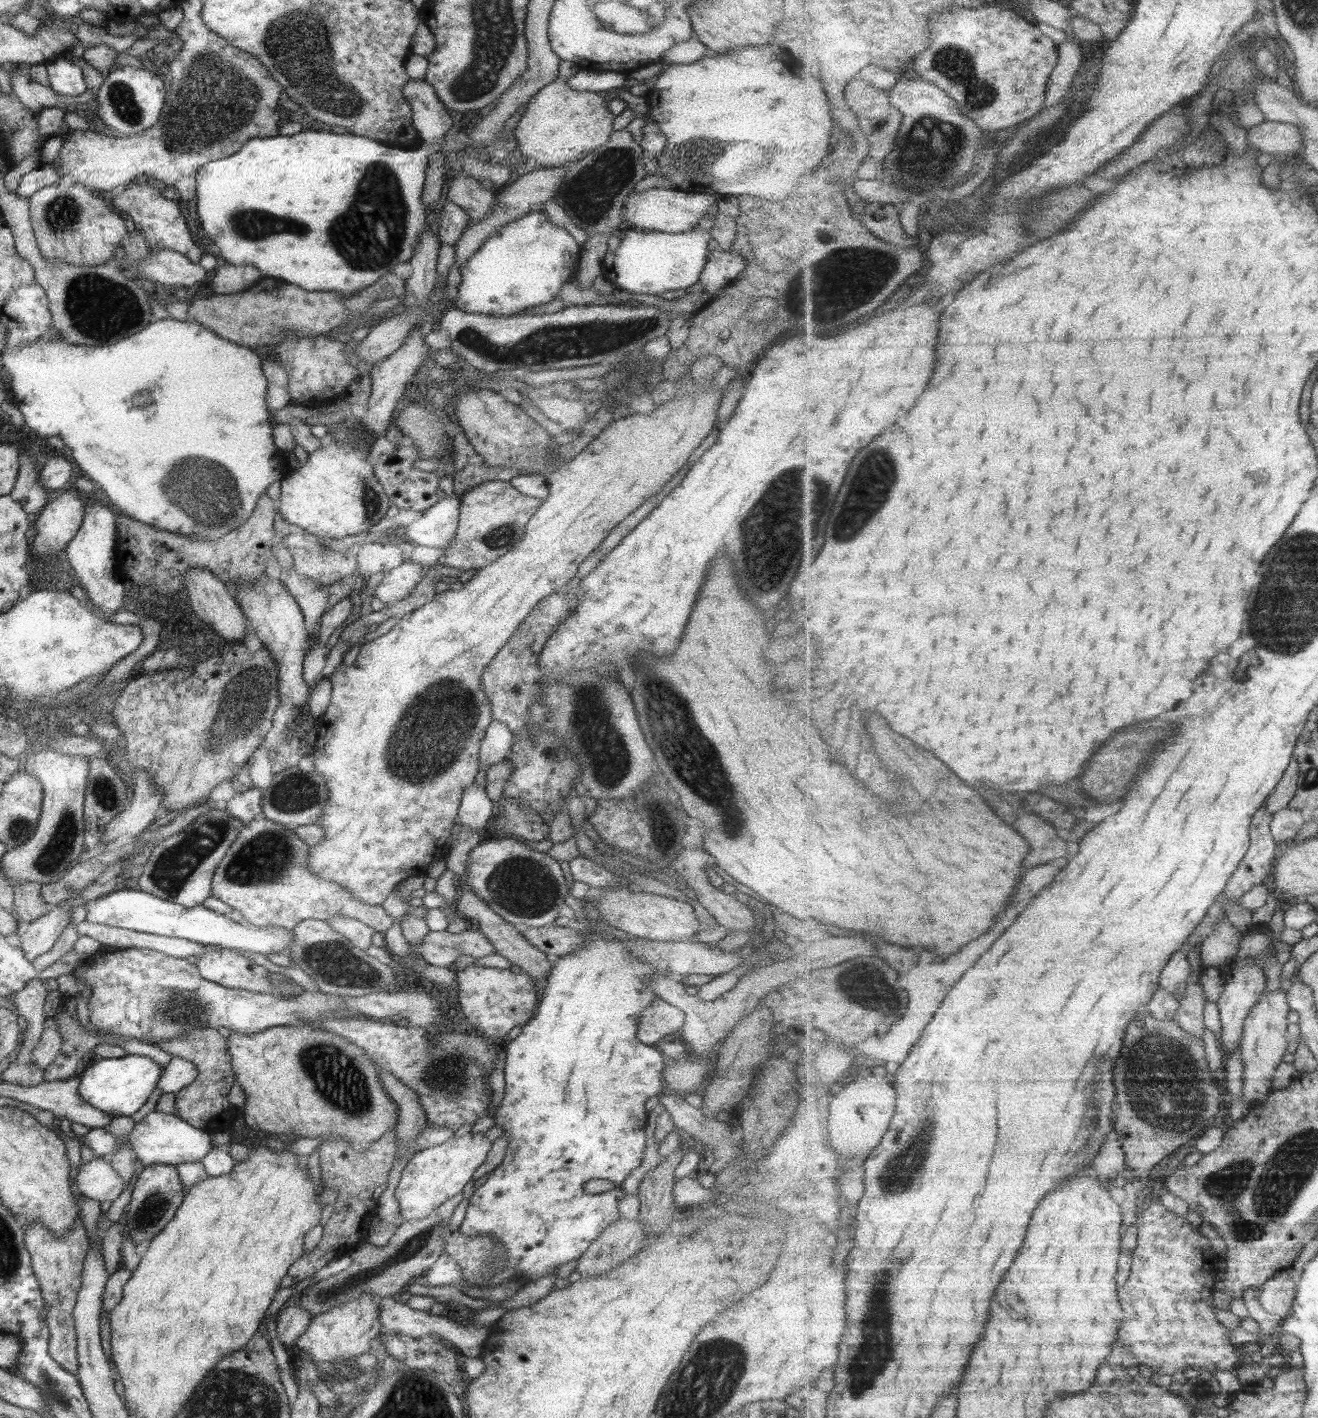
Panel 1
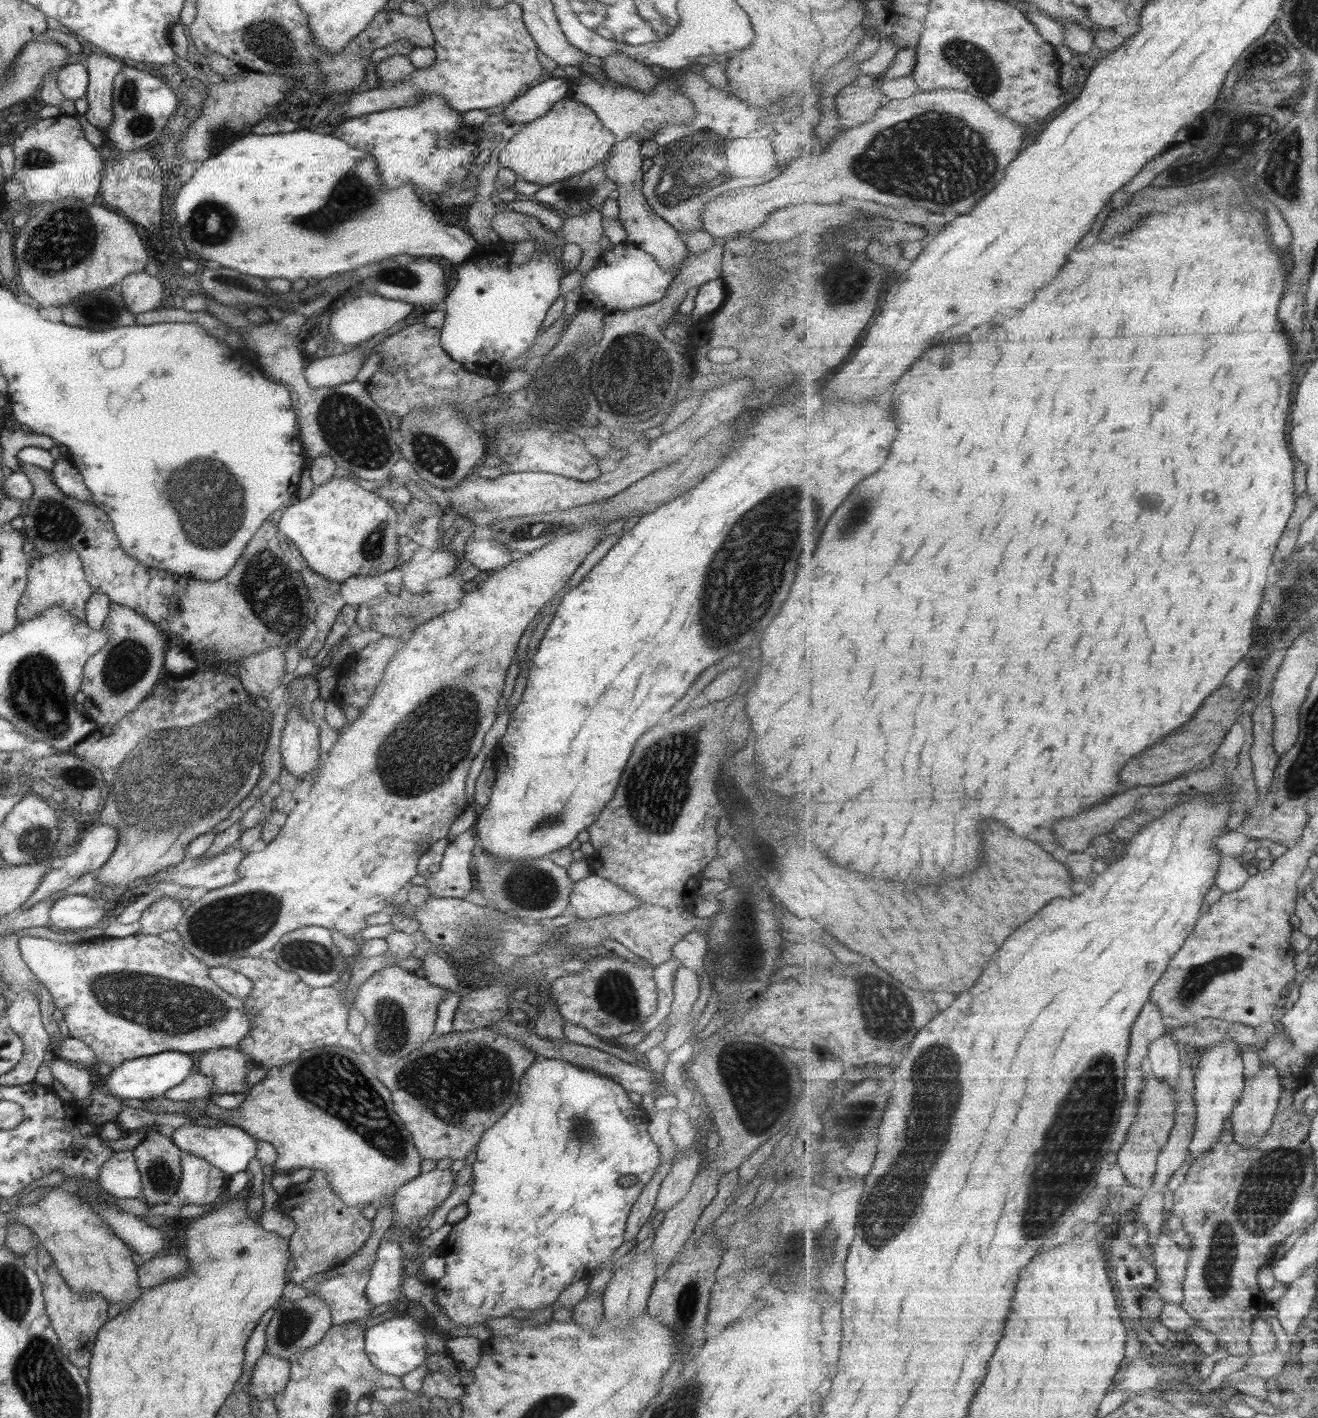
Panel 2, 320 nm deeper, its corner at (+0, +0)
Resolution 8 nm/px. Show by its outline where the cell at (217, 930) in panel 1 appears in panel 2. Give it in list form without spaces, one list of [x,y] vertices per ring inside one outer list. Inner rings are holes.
[[[69,895],[57,899],[49,909],[48,920],[52,926],[63,929],[65,932],[91,928],[102,925],[106,920],[113,918],[121,910],[119,906],[103,916],[101,902],[81,895]]]

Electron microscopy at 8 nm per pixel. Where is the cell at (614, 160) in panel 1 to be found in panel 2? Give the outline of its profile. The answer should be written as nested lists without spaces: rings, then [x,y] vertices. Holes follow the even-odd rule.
[[[605,161],[598,162],[581,174],[543,186],[533,193],[533,198],[549,204],[563,217],[601,210],[603,201],[612,197],[616,190],[616,184],[605,176],[604,166]]]

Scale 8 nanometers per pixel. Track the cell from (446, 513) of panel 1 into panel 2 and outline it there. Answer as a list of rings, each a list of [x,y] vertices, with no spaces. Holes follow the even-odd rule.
[[[471,535],[464,545],[464,558],[469,560],[475,568],[489,573],[500,566],[507,566],[514,561],[516,555],[515,551],[510,551],[495,539],[477,540],[473,539]]]

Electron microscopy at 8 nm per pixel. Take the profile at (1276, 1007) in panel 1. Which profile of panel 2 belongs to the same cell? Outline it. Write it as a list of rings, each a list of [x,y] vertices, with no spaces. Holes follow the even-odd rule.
[[[1261,1066],[1261,1069],[1253,1078],[1246,1081],[1244,1094],[1240,1104],[1232,1114],[1233,1138],[1241,1146],[1255,1146],[1264,1140],[1269,1129],[1272,1128],[1277,1111],[1279,1100],[1281,1100],[1282,1084],[1279,1070],[1274,1066]]]

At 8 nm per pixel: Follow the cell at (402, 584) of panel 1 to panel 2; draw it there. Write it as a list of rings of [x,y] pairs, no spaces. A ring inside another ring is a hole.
[[[448,550],[417,553],[399,566],[403,569],[403,589],[413,594],[424,594],[428,584],[453,573],[456,558]]]

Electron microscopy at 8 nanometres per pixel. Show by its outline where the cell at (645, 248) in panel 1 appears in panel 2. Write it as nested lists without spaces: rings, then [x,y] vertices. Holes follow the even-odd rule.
[[[628,243],[616,245],[609,252],[603,253],[597,260],[596,267],[589,270],[580,281],[581,297],[573,316],[583,310],[593,310],[596,313],[605,314],[639,309],[658,302],[663,298],[673,276],[675,274],[661,270],[652,256],[643,250]]]

